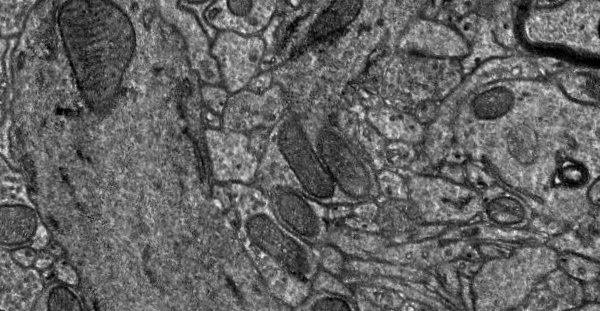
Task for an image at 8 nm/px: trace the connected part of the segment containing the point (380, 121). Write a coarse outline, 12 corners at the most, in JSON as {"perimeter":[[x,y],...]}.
{"perimeter":[[383,105],[362,118],[387,141],[418,148],[426,125]]}

